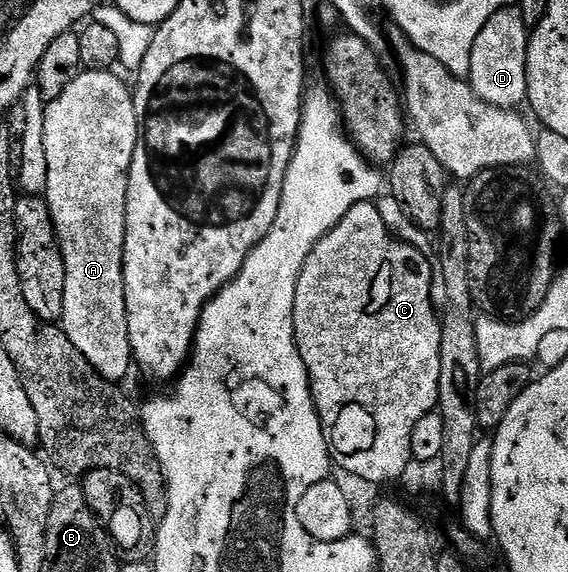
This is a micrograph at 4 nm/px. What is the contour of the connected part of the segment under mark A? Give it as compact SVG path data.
M84 69L79 72L77 81L61 93L61 97L50 100L44 106L45 113L45 161L49 161L49 181L45 198L47 208L51 210L51 219L55 222L55 236L59 238L59 248L65 261L65 301L63 302L63 318L61 326L63 332L81 349L85 361L93 365L93 369L102 379L108 379L110 383L119 385L123 378L133 368L133 356L131 354L131 342L129 341L129 329L127 328L127 310L125 309L125 289L123 288L123 242L127 232L127 186L129 185L129 173L135 147L139 144L141 130L141 116L139 108L135 105L135 97L132 88L127 88L121 80L115 76L116 72L111 69Z

